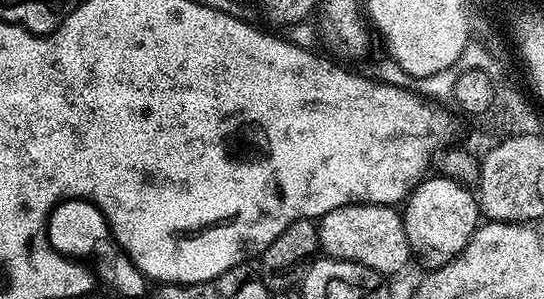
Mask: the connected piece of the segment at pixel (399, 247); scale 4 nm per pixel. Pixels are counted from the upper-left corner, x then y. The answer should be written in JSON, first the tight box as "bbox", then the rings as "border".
{"bbox":[318,203,412,275],"border":[[[367,203],[343,205],[327,213],[325,217],[319,218],[318,228],[320,230],[320,247],[327,256],[336,257],[339,261],[353,261],[381,275],[402,272],[412,257],[412,249],[408,246],[406,239],[404,218],[390,205],[370,205]]]}

